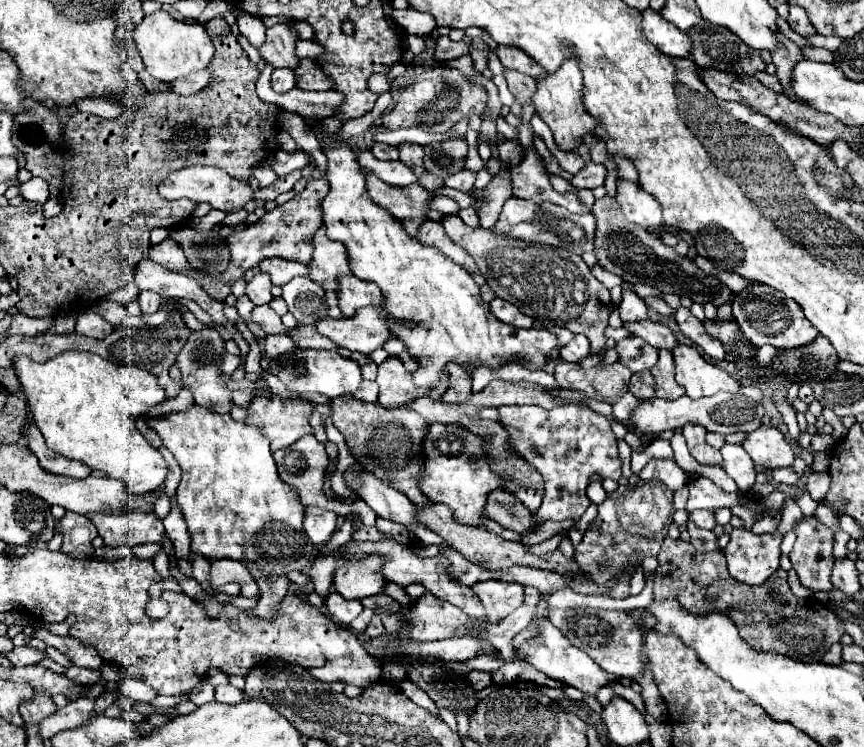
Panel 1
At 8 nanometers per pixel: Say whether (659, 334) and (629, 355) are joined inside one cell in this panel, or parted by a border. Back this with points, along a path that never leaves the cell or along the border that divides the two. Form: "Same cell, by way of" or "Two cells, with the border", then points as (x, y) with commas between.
Two cells, with the border (634, 336), (643, 338), (651, 347), (657, 348), (659, 351)

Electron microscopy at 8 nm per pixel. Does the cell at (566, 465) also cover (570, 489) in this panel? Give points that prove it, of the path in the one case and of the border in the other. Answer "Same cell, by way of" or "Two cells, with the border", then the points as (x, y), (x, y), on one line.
Same cell, by way of (570, 477)

